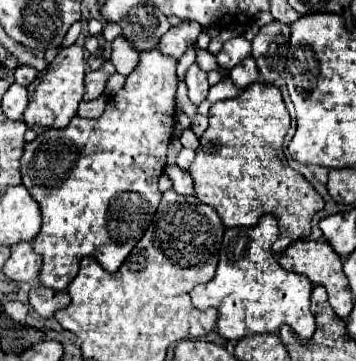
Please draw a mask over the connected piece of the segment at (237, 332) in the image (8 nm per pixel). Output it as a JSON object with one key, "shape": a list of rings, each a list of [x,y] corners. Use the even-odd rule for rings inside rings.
{"shape":[[[262,215],[254,227],[226,229],[220,261],[212,281],[196,285],[190,291],[196,309],[218,309],[216,331],[224,339],[242,339],[254,333],[276,333],[282,325],[290,325],[302,339],[310,339],[316,321],[310,311],[312,283],[308,277],[286,271],[274,259],[270,247],[278,239],[278,223],[274,215]]]}

